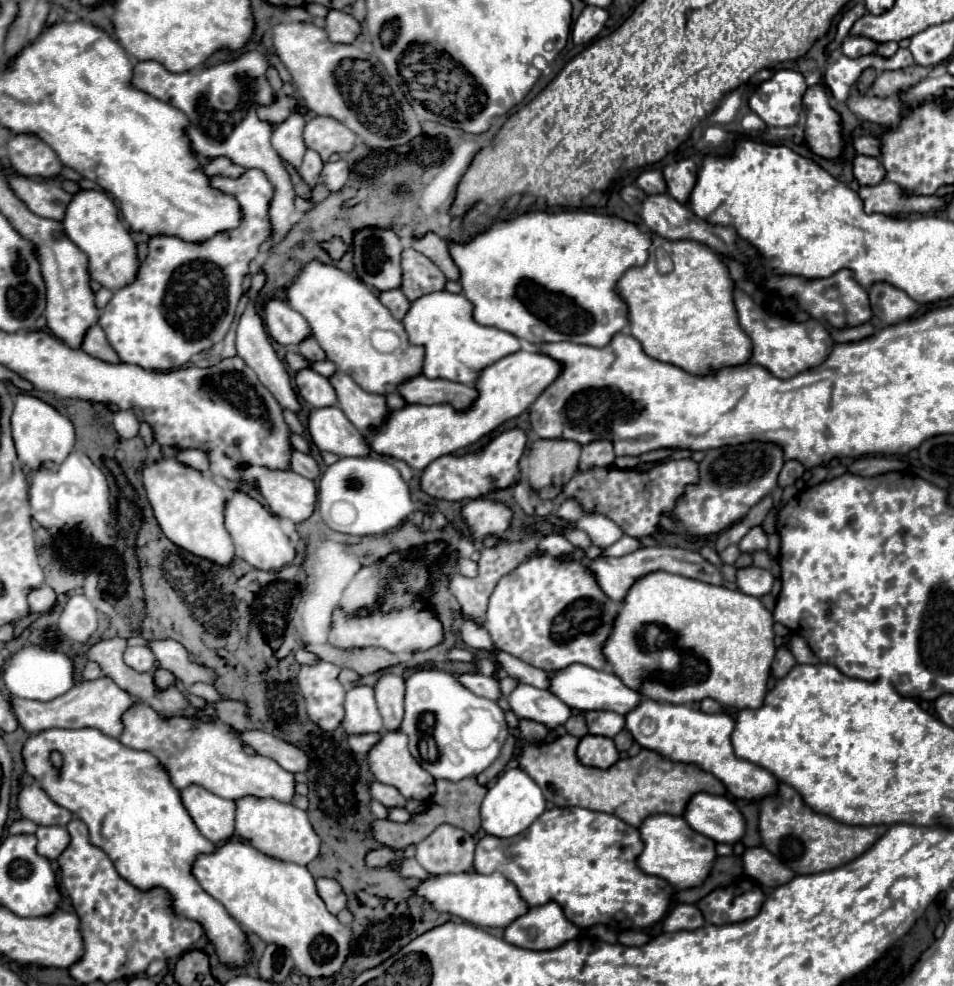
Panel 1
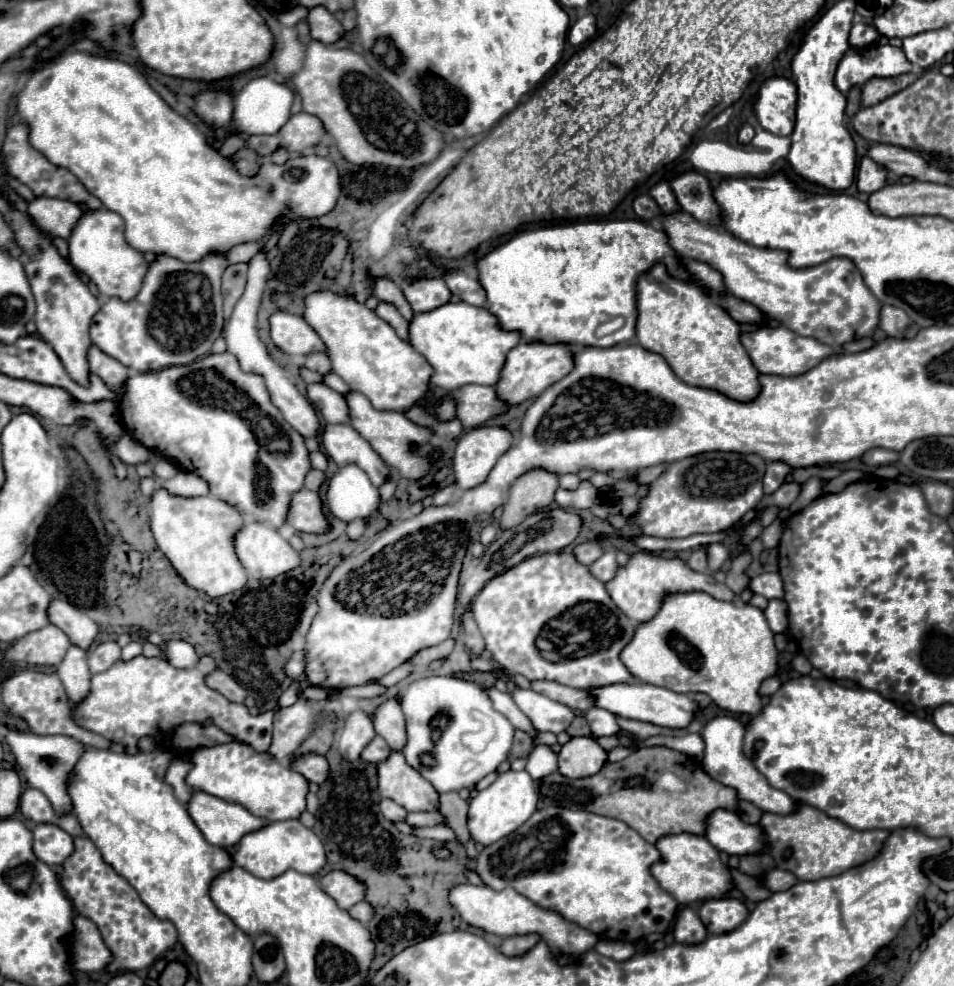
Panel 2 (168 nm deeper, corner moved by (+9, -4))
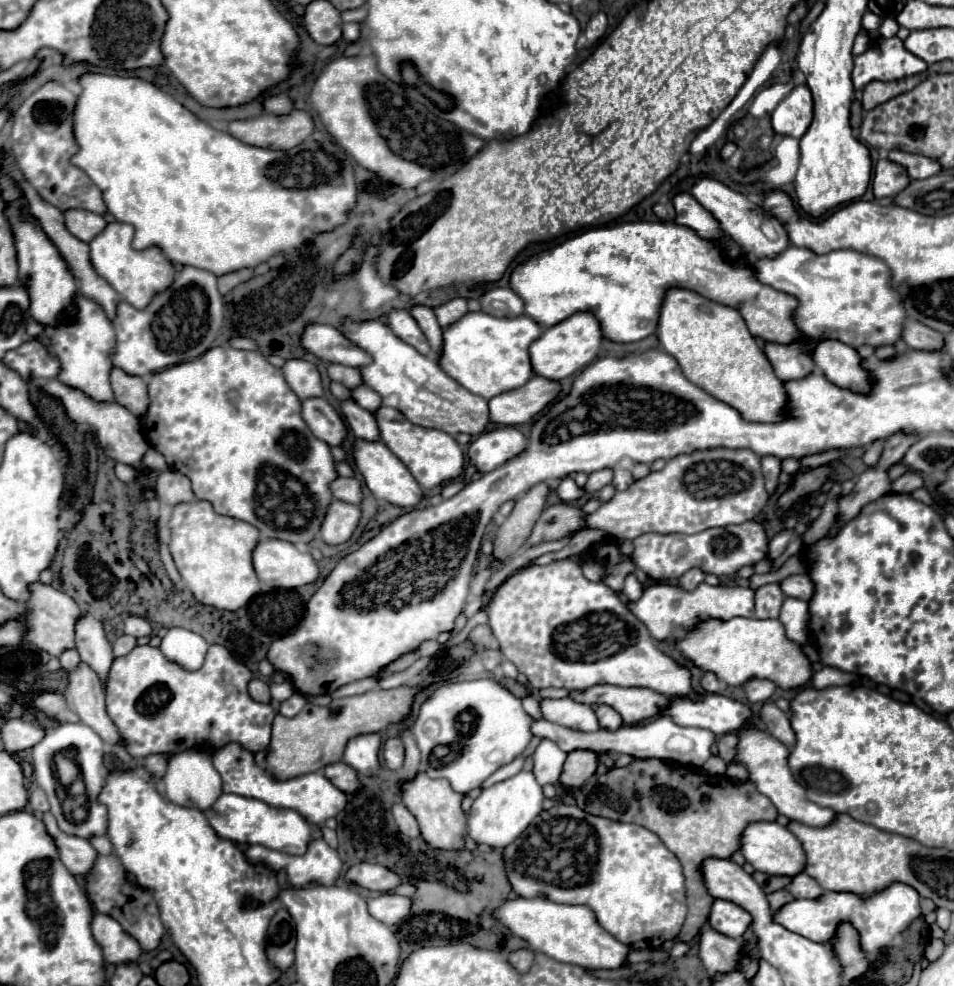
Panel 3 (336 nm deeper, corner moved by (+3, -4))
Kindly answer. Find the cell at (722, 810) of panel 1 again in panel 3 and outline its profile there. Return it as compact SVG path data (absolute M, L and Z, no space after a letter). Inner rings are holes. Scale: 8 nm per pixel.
M751 823L741 839L741 853L745 855L747 863L755 867L755 871L761 871L765 875L787 875L795 877L803 873L803 867L807 865L807 857L803 855L803 847L787 827L779 823Z

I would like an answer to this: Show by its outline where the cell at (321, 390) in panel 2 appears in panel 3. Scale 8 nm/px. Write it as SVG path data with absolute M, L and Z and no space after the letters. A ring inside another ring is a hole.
M353 399L343 401L341 411L345 415L345 421L347 421L349 429L355 433L357 439L379 441L379 427L377 427L377 419L375 419L373 413L359 407Z

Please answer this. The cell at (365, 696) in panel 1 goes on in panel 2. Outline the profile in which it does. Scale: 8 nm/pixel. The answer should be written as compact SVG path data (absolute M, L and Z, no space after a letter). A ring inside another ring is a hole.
M351 711L349 715L343 717L343 731L337 739L337 749L345 759L357 761L363 747L373 737L375 737L375 729L371 717L363 711Z

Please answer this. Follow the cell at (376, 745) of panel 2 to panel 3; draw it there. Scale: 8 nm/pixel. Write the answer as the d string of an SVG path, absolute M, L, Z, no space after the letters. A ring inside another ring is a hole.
M389 739L383 747L383 757L385 757L385 765L389 769L401 769L403 767L403 741L401 739Z

